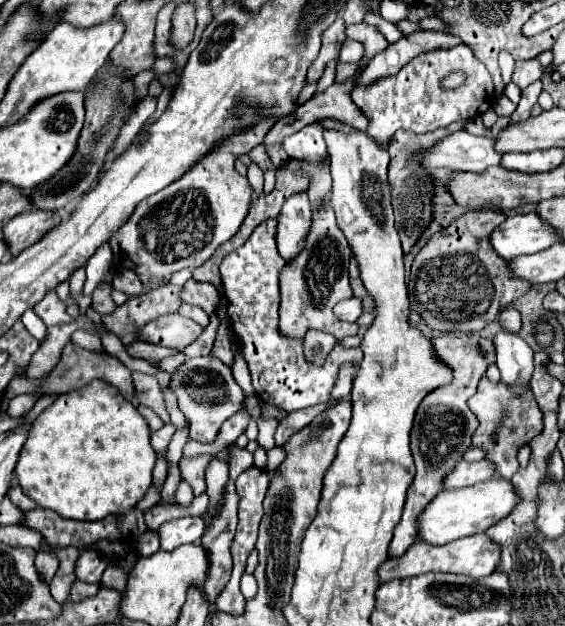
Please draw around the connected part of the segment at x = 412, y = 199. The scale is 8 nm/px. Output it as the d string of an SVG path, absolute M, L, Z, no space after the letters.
M457 121L447 125L445 129L437 129L433 133L425 133L425 135L417 135L413 131L405 131L399 129L393 139L389 141L389 155L391 155L391 163L389 163L389 183L391 183L391 191L393 191L393 199L397 203L395 207L395 219L397 225L403 225L403 229L397 229L403 241L403 251L407 253L419 239L419 235L427 229L429 221L431 221L431 193L429 193L429 177L423 173L423 167L415 167L415 163L411 163L411 159L407 159L407 153L411 153L411 147L431 147L431 143L437 143L439 139L451 135L453 131L463 129L465 121Z

